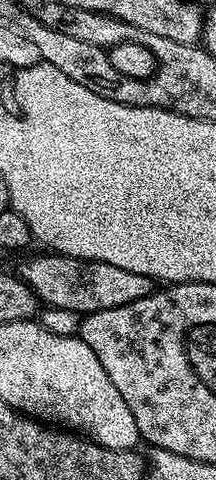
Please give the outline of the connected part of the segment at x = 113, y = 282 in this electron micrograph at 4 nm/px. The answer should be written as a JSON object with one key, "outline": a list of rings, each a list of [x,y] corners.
{"outline":[[[45,253],[26,259],[16,269],[16,275],[34,291],[39,304],[56,309],[72,309],[80,316],[100,313],[100,309],[116,309],[116,305],[128,305],[148,297],[156,289],[155,280],[144,273],[132,273],[108,265],[108,261],[77,259],[71,255]]]}

